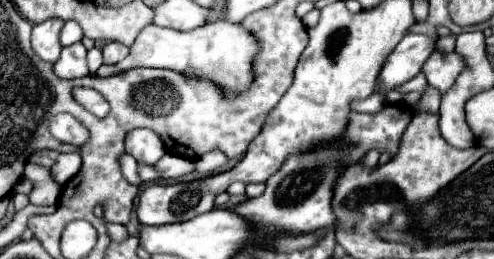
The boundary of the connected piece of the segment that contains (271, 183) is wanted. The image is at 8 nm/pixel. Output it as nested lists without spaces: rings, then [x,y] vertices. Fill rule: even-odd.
[[[406,102],[398,104],[386,104],[376,114],[348,114],[346,132],[342,138],[328,140],[328,144],[318,144],[312,148],[312,152],[288,156],[280,170],[266,180],[266,192],[258,198],[246,200],[240,206],[234,206],[238,214],[246,216],[248,220],[268,228],[270,232],[312,232],[318,228],[332,226],[334,212],[332,212],[332,192],[336,186],[336,180],[340,178],[342,166],[348,168],[362,160],[372,148],[382,152],[388,152],[390,158],[394,158],[400,150],[400,138],[410,124],[414,112],[412,106]]]

